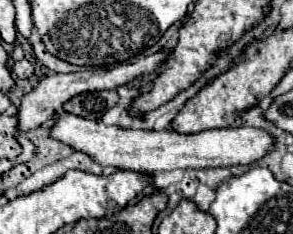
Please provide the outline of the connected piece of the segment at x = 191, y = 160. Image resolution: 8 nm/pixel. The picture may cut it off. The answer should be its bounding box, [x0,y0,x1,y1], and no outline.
[50,113,274,171]

